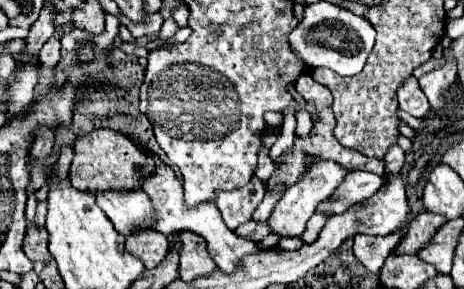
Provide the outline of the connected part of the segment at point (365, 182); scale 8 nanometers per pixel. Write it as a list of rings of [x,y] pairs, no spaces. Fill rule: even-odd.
[[[353,171],[353,175],[347,175],[343,183],[335,189],[335,193],[317,205],[317,211],[323,215],[339,215],[347,211],[351,205],[369,199],[373,191],[381,187],[381,177],[365,171]]]

